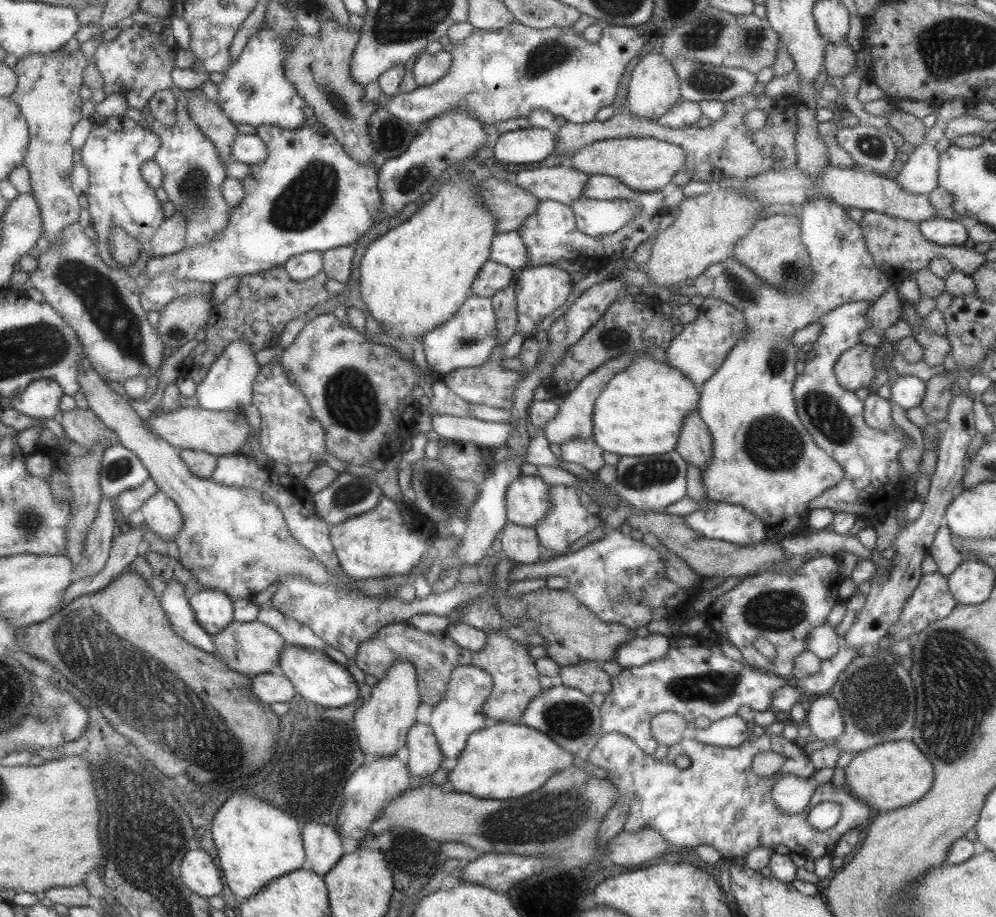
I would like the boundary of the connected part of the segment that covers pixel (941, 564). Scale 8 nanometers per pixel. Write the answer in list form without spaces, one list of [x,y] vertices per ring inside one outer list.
[[[946,524],[940,525],[928,548],[929,555],[937,566],[936,571],[945,576],[963,560],[959,551],[953,546],[951,538],[951,532]]]

